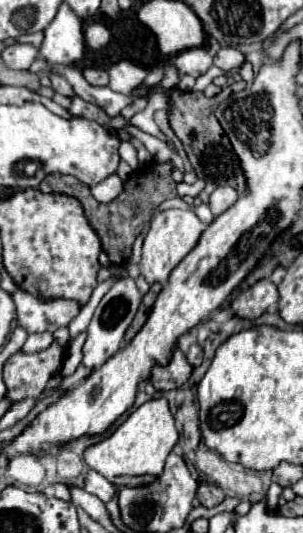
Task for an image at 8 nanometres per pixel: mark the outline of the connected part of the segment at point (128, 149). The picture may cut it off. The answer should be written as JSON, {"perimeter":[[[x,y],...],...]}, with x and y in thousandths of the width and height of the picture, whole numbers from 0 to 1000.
{"perimeter":[[[406,266],[406,270],[399,270],[393,293],[399,293],[399,300],[413,300],[439,319],[459,311],[459,304],[452,304],[452,281],[446,281],[446,274],[439,274],[432,266]]]}

